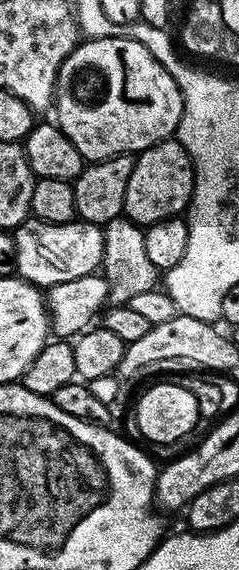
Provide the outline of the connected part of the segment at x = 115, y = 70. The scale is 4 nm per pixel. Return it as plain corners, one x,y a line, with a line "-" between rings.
126,37
85,39
83,42
77,43
76,49
62,62
60,73
56,79
55,112
55,123
66,134
66,138
70,138
70,142
74,142
74,146
78,146
78,150
83,154
85,161
95,162
105,160
111,156
139,154
146,151
150,146
157,144
159,140
169,139
179,129
180,119
184,117
184,96
180,93
180,87
174,82
174,78
158,63
154,58
154,54
150,54
150,50
146,50
146,46
142,46
142,42

